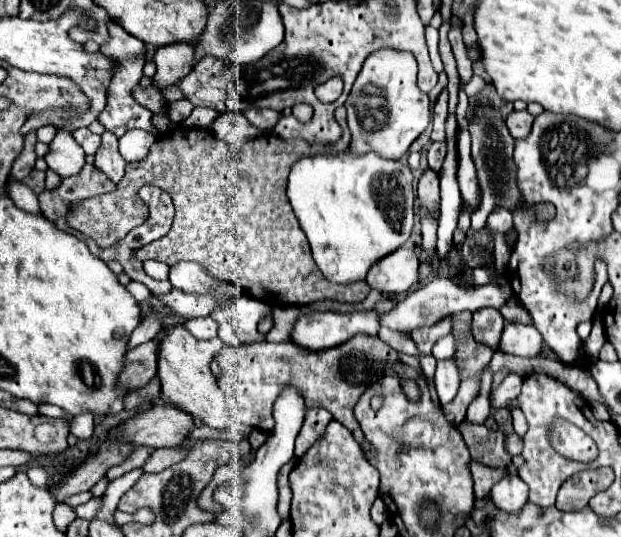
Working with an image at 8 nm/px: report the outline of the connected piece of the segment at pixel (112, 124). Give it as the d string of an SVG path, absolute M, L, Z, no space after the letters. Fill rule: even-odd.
M113 21L113 27L109 27L109 33L113 35L113 39L101 47L101 53L105 57L109 57L115 65L117 65L117 71L115 75L111 77L109 81L109 89L107 89L107 105L105 109L99 113L97 121L111 133L115 133L117 137L121 137L125 131L129 129L145 129L149 133L155 133L157 131L153 129L151 125L151 111L141 107L133 97L131 97L131 87L135 87L143 75L143 65L145 65L145 43L137 37L133 37L131 33L127 33L125 29L121 29L115 21Z

